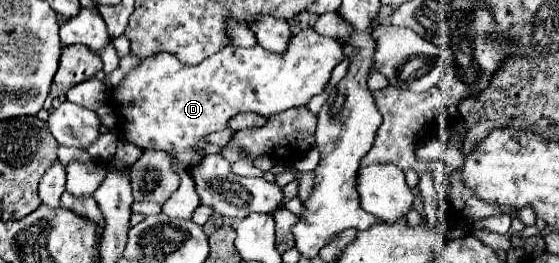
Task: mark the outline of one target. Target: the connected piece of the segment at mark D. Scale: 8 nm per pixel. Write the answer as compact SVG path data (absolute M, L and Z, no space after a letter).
M304 29L292 37L292 43L284 55L276 55L264 51L260 45L252 49L228 45L216 55L204 59L200 65L184 65L174 55L160 53L148 59L142 59L134 69L130 69L124 81L118 87L108 91L108 105L114 109L118 117L118 131L120 131L120 117L122 117L122 135L126 141L138 145L140 149L160 149L178 159L178 173L180 173L180 187L172 193L172 197L162 205L162 213L170 219L192 219L194 209L200 205L200 197L194 189L194 179L190 171L198 167L204 159L204 137L208 133L226 129L228 121L238 113L258 113L264 117L276 115L280 111L308 105L314 95L320 95L330 81L332 69L344 59L342 53L344 45L332 37L324 37L314 29Z

